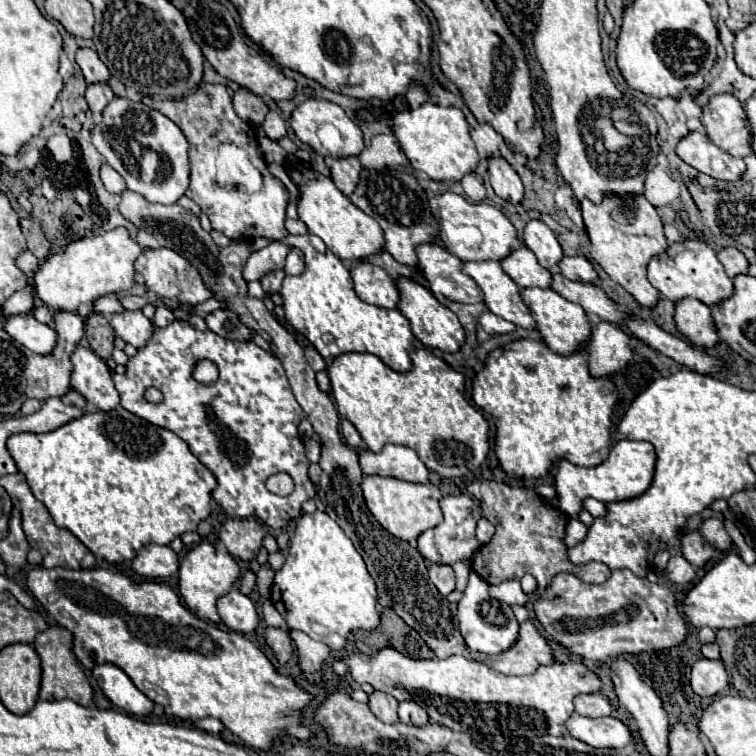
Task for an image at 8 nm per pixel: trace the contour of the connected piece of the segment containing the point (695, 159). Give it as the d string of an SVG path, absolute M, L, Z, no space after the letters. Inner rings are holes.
M690 132L684 136L676 146L676 154L698 172L718 180L738 180L746 170L742 158L730 156L712 144L710 138L702 132Z

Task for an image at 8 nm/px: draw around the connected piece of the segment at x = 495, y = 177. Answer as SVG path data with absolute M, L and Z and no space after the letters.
M490 156L488 158L488 174L490 174L490 184L494 192L512 202L518 204L524 196L524 186L518 176L518 172L502 158L502 156Z

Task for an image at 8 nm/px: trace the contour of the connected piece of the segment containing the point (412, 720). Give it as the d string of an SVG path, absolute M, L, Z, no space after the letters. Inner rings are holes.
M406 700L400 702L398 706L398 718L406 724L414 724L414 726L424 726L430 718L426 714L426 710L422 706L418 706L414 700Z

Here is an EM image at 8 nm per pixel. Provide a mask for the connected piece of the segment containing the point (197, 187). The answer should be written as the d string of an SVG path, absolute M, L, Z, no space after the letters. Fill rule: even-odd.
M222 84L212 86L212 96L208 94L208 96L182 96L180 100L174 98L150 100L150 106L154 106L164 116L168 116L186 134L190 142L190 150L188 150L190 186L186 190L186 196L192 198L202 208L202 212L210 218L214 230L222 232L230 240L248 240L256 236L282 240L288 236L284 228L288 190L278 178L270 174L268 164L260 156L254 128L234 112L232 96L226 92L226 86ZM224 140L232 140L250 152L252 162L258 166L258 170L264 176L262 190L248 192L240 184L222 184L216 180L216 154L218 154L218 144Z

